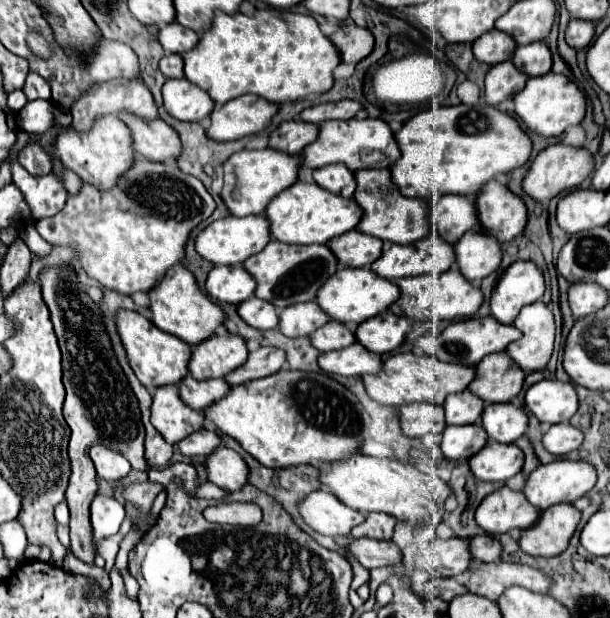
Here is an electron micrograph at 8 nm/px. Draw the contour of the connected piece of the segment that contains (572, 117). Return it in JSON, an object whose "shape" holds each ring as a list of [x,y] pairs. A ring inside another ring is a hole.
{"shape":[[[552,71],[542,77],[530,77],[526,81],[526,87],[520,93],[516,93],[514,105],[516,105],[514,111],[520,117],[520,121],[530,131],[534,131],[542,137],[562,135],[566,131],[566,127],[578,125],[586,113],[586,101],[584,101],[584,95],[580,93],[580,89],[572,81],[568,81],[564,75],[556,75]]]}

